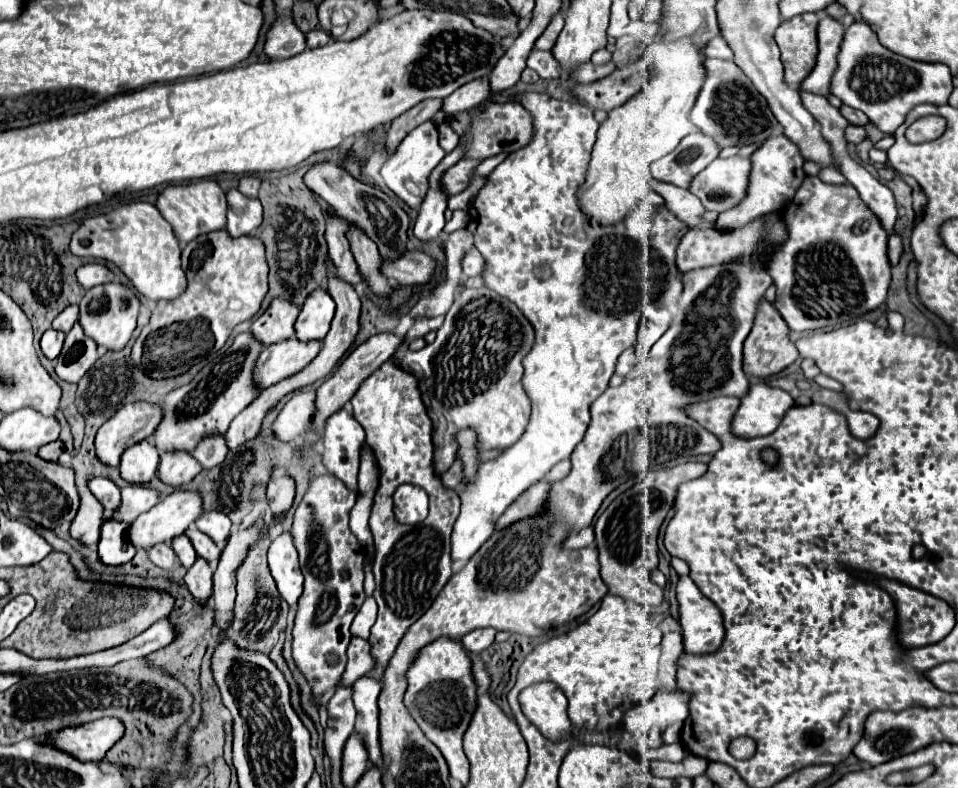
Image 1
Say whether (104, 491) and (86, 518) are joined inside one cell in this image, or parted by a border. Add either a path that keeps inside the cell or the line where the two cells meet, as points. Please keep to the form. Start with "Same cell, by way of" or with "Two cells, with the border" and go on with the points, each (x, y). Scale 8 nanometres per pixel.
Two cells, with the border (88, 489), (97, 498), (97, 501), (101, 502), (101, 507), (104, 507), (105, 513), (107, 515)

